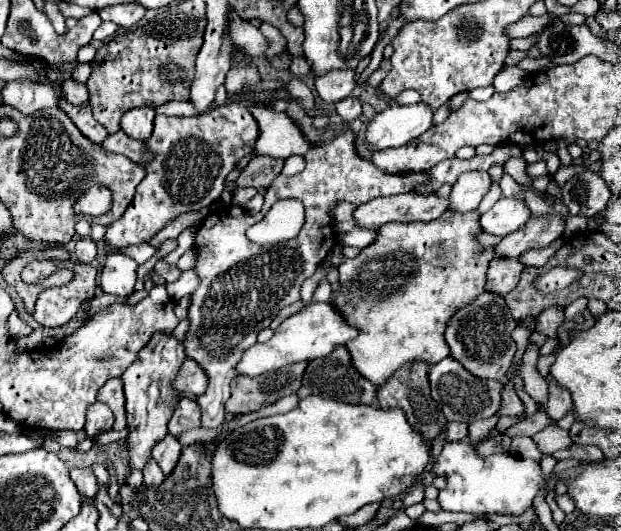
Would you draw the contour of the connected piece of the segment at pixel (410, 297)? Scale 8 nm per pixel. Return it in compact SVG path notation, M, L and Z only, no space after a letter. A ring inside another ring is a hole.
M446 211L440 219L430 223L388 223L378 229L376 243L368 245L358 253L358 257L346 259L338 267L340 291L332 295L330 303L352 327L358 329L358 337L348 341L346 347L352 355L352 365L376 387L384 385L404 363L422 361L432 365L450 355L444 341L448 319L452 319L460 307L472 303L472 299L484 293L486 269L492 261L492 247L484 249L474 239L474 235L480 233L478 221L478 211Z

